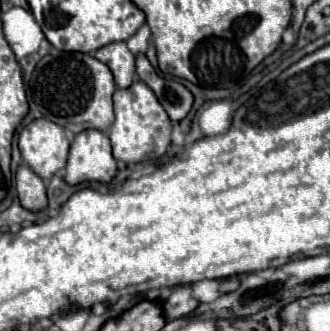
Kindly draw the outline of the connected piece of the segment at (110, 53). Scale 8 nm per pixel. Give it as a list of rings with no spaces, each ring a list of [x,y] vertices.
[[[109,43],[93,53],[95,59],[111,67],[115,83],[119,89],[129,89],[137,79],[135,73],[135,55],[127,49],[125,43]]]

